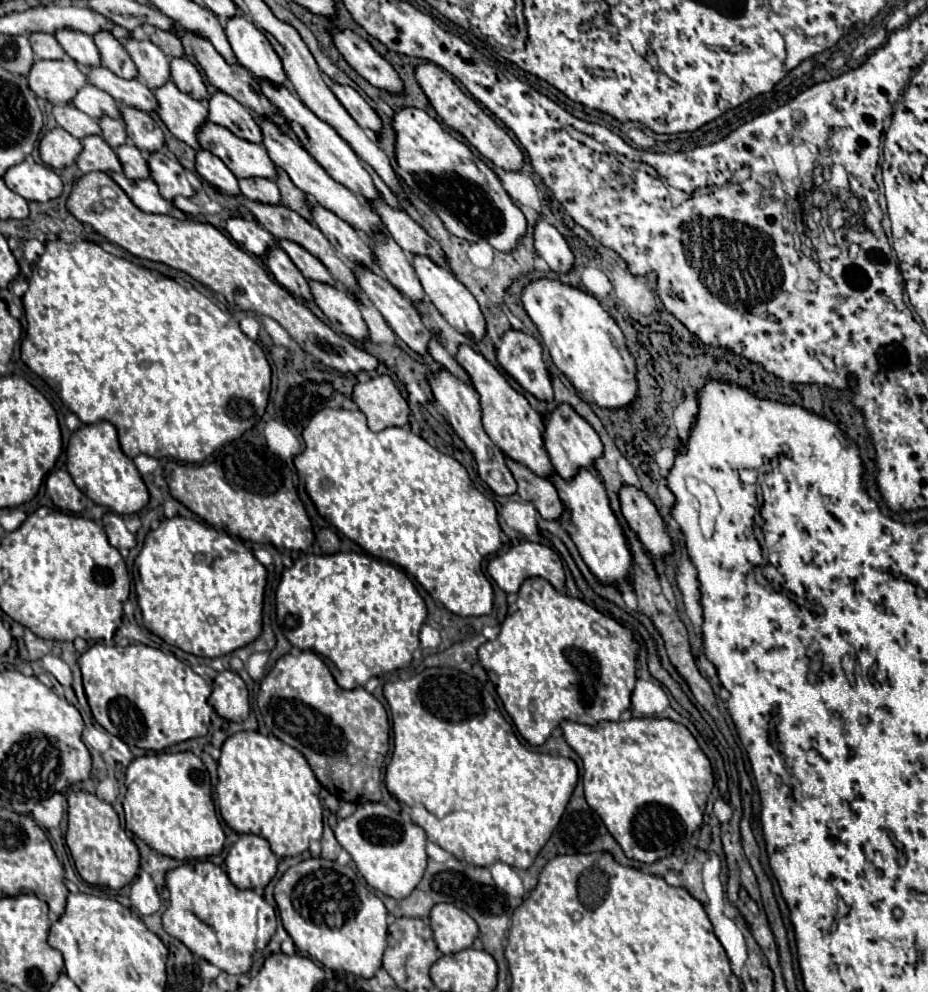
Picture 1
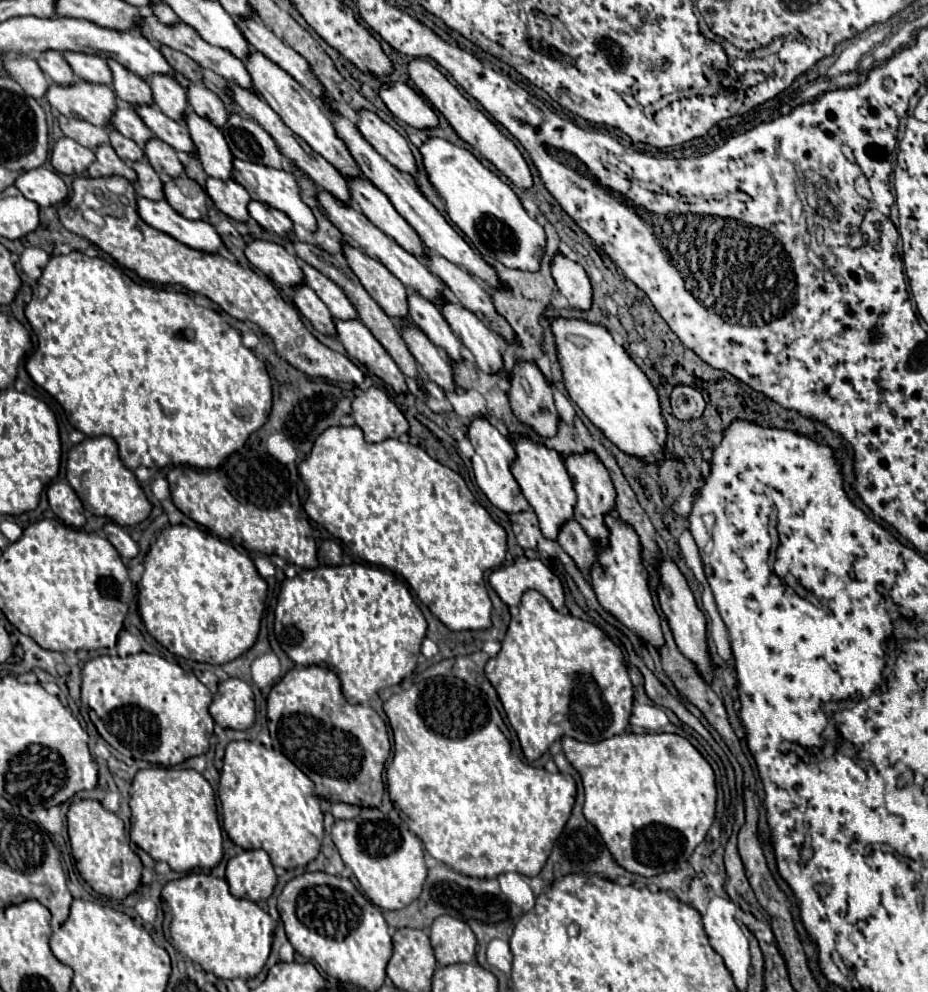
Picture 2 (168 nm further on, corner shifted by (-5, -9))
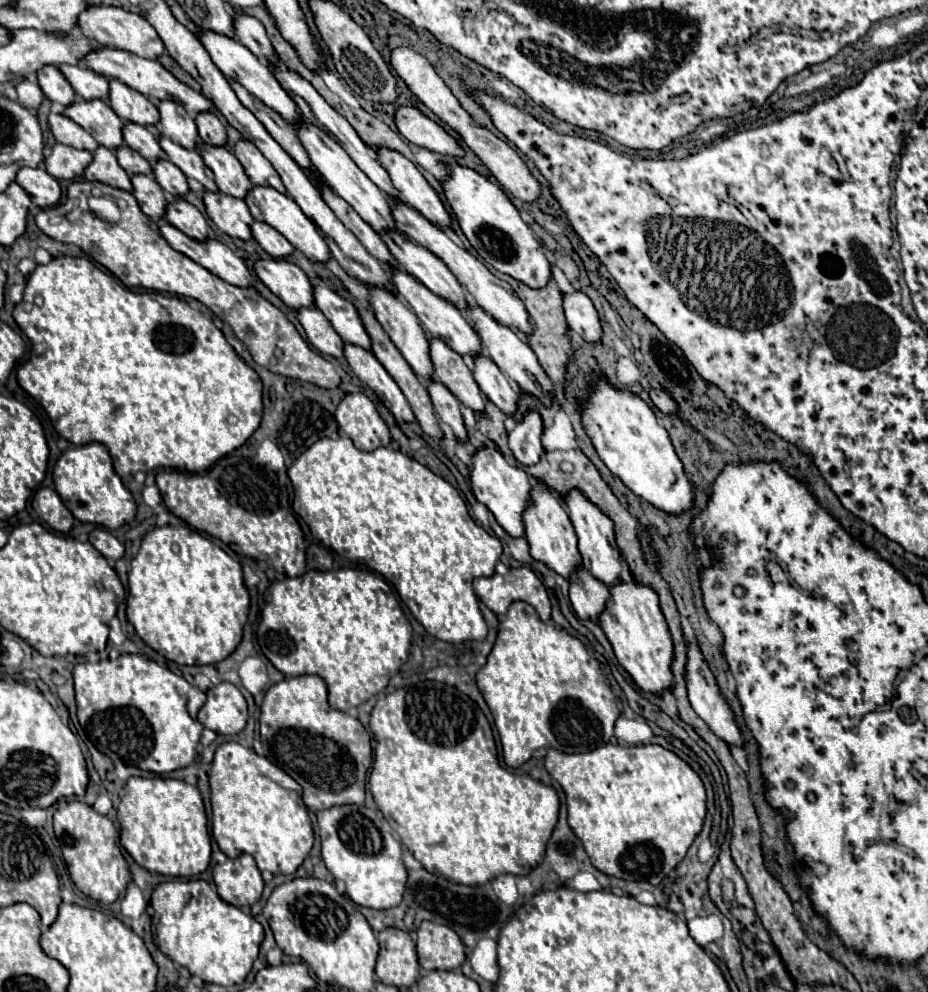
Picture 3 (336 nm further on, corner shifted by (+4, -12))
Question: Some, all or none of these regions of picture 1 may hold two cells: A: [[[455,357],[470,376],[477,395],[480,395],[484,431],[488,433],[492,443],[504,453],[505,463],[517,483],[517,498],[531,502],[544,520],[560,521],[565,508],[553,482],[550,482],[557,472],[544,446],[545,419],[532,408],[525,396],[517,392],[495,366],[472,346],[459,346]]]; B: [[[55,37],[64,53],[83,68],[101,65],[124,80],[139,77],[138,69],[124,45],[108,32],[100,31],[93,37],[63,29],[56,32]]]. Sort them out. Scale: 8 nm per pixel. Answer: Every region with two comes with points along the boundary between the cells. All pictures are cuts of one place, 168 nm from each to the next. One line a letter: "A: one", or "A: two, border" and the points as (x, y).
A: two, border (505, 459), (507, 458), (510, 461), (519, 463), (539, 477), (549, 480)
B: two, border (93, 37), (98, 51), (101, 64)

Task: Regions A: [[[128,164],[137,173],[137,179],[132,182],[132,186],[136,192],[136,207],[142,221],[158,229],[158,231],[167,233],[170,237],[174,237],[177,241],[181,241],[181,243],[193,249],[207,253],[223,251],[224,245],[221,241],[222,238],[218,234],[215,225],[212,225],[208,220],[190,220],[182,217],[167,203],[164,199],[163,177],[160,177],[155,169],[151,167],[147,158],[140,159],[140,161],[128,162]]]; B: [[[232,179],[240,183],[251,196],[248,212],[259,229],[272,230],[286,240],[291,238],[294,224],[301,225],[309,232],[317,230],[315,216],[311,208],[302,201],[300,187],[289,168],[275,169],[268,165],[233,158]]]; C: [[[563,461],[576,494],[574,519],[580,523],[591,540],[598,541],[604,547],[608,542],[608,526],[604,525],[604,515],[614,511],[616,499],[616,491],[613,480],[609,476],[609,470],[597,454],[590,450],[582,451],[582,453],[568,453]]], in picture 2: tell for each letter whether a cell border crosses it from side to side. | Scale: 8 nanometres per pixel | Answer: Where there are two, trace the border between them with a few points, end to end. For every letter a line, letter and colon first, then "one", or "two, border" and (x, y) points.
A: two, border (136, 196), (145, 196), (153, 200), (163, 198)
B: two, border (251, 200), (260, 200), (274, 208), (278, 208), (289, 217), (293, 224)
C: one

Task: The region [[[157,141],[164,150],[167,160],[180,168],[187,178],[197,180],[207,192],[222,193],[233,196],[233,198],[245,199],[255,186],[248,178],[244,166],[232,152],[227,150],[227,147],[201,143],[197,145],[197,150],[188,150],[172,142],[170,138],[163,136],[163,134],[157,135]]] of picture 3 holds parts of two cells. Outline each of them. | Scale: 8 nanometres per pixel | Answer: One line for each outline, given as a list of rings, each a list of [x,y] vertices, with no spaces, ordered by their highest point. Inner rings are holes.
[[[163,134],[157,135],[157,141],[164,150],[167,160],[180,168],[187,178],[197,180],[207,192],[219,193],[212,170],[206,166],[197,150],[182,148]]]
[[[201,143],[197,145],[197,152],[212,170],[219,193],[245,199],[254,188],[255,185],[248,178],[244,166],[227,147]]]

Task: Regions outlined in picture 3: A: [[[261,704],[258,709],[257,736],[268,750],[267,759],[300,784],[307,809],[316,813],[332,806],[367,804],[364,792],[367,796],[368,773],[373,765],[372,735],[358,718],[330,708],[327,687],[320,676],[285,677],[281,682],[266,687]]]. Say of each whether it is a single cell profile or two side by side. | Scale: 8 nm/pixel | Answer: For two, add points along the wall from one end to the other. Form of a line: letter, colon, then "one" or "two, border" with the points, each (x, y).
A: one

